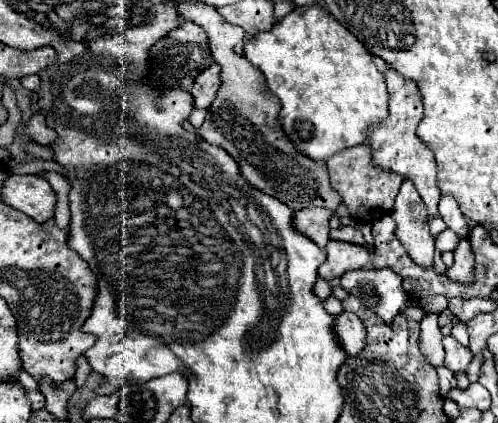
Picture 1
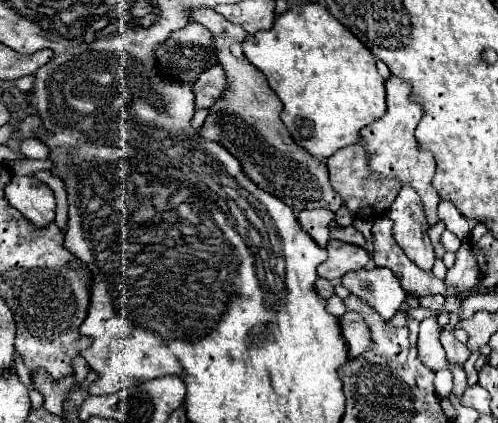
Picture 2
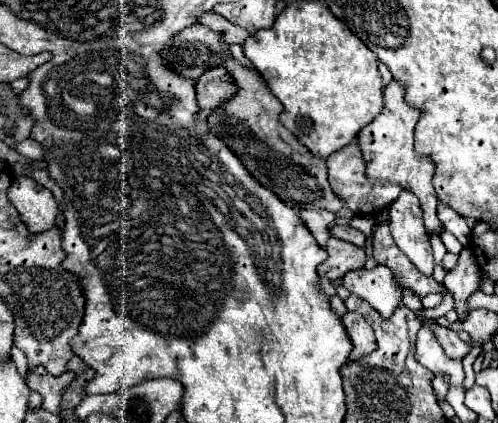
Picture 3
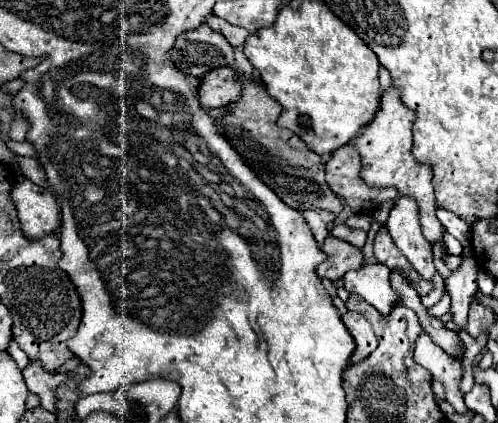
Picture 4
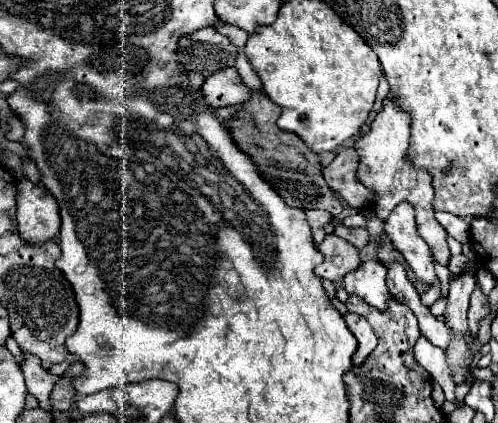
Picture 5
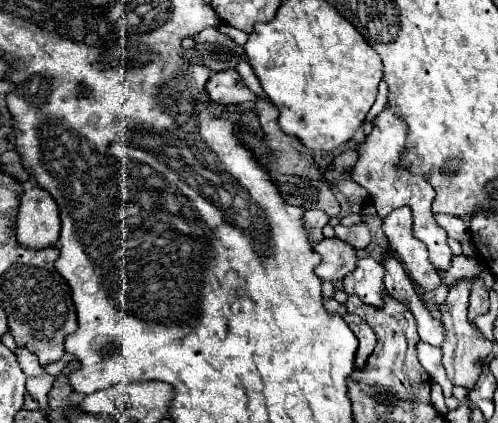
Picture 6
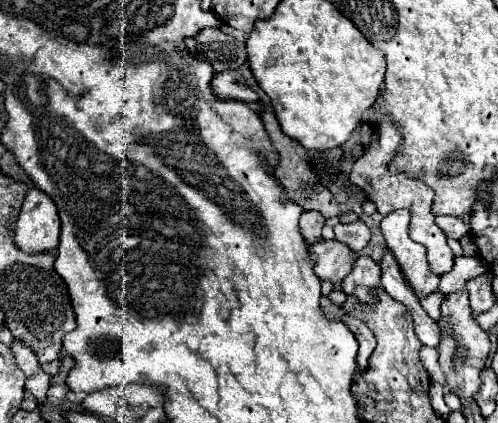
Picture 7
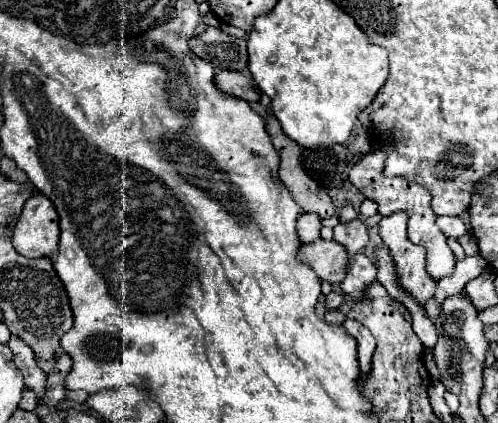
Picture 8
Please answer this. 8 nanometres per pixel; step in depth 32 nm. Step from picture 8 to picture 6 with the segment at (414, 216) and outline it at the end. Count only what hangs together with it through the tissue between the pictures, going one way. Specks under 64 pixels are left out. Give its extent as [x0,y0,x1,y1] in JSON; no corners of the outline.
[352,110,452,270]

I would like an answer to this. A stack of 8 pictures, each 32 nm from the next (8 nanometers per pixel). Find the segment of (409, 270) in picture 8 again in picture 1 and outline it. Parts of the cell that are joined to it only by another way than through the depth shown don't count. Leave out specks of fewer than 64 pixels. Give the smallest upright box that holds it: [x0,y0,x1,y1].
[390,184,434,268]

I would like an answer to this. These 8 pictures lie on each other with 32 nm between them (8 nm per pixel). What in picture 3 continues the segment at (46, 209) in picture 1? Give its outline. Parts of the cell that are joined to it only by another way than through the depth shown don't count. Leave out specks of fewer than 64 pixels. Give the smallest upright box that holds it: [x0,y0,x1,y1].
[8,176,58,234]

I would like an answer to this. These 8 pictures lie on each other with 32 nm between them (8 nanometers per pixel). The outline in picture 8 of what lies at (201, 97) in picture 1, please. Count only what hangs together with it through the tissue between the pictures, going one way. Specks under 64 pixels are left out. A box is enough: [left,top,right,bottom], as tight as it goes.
[216,70,258,102]

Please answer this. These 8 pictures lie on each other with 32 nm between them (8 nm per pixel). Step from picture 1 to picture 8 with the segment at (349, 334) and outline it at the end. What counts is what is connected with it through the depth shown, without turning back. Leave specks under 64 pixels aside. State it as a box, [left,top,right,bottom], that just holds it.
[344,320,376,378]

